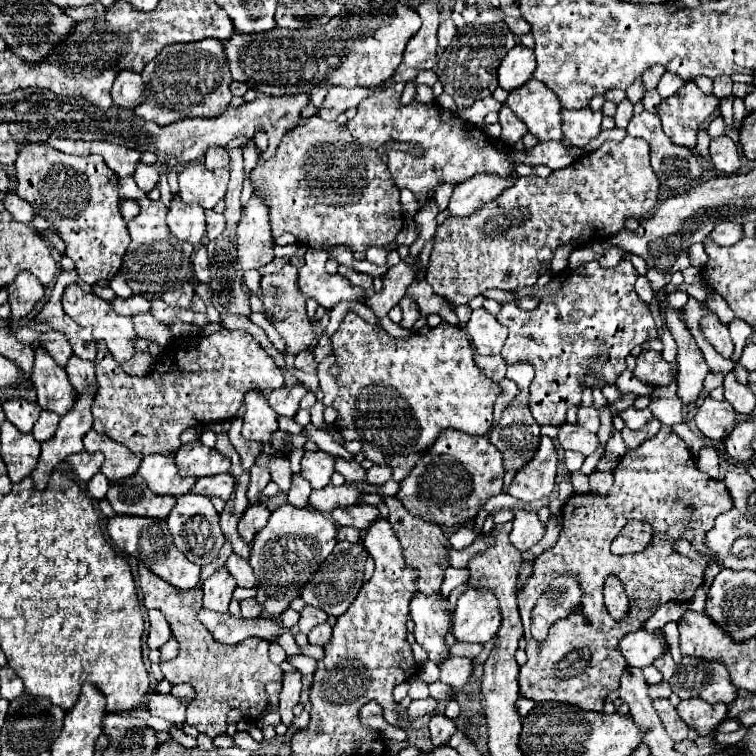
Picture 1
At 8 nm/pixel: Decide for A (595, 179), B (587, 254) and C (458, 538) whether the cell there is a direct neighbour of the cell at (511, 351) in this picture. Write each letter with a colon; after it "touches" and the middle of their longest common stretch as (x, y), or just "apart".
A: touches (523, 287)
B: touches (580, 266)
C: apart

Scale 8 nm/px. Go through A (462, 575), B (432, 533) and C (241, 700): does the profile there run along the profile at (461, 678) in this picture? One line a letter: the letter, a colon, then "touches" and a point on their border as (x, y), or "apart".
A: apart
B: apart
C: apart

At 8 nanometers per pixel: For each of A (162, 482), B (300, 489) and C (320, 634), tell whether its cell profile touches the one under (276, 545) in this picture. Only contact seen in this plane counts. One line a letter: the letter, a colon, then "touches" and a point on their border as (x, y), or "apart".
A: apart
B: touches (294, 505)
C: apart

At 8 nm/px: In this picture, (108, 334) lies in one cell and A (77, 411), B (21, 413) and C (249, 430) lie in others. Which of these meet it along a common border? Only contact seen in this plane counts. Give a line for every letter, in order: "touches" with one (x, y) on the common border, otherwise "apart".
A: apart
B: apart
C: apart

